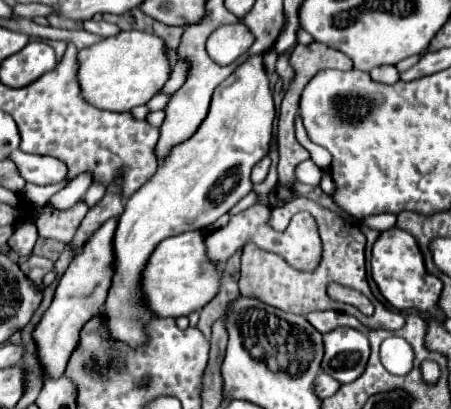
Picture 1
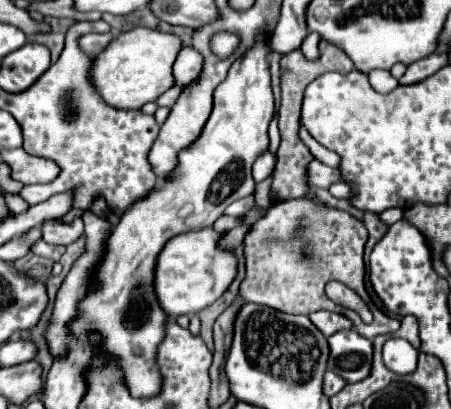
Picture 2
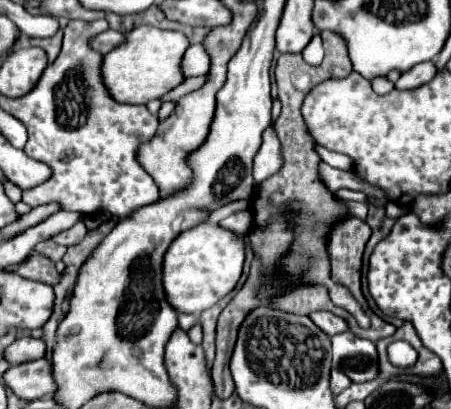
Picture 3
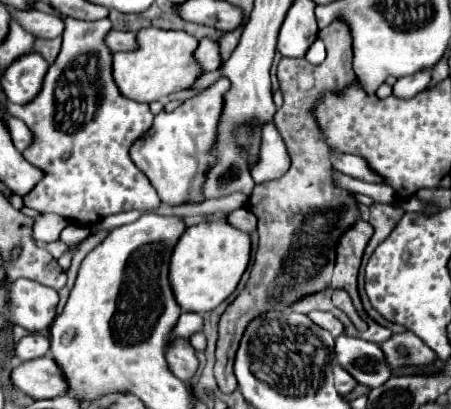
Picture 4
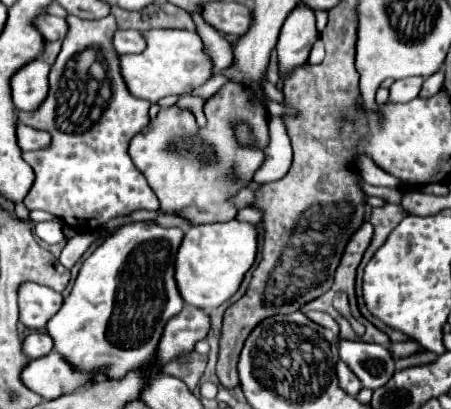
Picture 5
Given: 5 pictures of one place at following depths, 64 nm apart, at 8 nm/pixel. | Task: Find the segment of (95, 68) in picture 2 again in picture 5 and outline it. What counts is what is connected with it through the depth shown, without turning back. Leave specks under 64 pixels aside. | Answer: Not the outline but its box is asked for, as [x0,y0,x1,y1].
[120,30,212,102]

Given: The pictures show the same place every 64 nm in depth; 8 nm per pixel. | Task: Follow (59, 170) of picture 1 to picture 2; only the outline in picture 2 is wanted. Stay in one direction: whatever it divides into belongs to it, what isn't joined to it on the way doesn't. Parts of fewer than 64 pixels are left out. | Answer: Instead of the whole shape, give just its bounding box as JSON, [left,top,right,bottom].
[2,148,60,184]

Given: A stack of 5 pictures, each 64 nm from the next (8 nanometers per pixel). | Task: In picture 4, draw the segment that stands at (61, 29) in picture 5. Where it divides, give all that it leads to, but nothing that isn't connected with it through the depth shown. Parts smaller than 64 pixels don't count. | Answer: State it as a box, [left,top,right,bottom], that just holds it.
[8,8,64,38]

